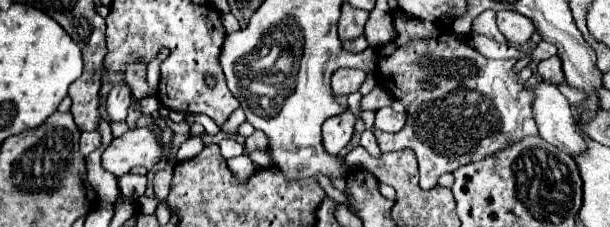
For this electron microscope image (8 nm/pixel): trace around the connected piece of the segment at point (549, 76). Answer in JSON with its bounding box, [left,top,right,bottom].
[536,56,564,84]

